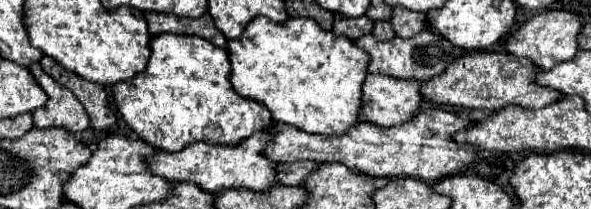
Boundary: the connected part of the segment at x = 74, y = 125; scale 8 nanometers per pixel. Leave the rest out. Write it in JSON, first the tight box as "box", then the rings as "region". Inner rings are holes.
{"box":[30,64,90,132],"region":[[[32,64],[30,72],[42,86],[42,90],[48,94],[48,102],[32,112],[34,124],[38,128],[56,126],[66,128],[68,132],[84,132],[90,126],[90,122],[80,100],[68,88],[62,88],[46,72],[42,72],[40,64]]]}

